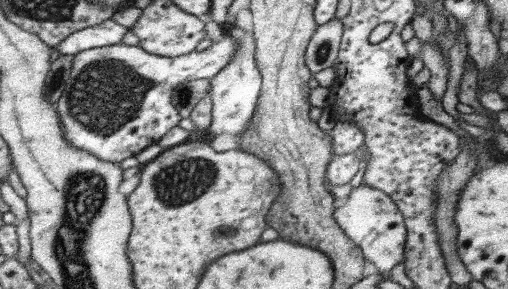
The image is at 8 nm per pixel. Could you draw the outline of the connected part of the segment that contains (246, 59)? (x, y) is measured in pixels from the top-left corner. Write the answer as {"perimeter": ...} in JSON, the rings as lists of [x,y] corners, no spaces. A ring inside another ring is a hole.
{"perimeter":[[[235,21],[223,25],[223,35],[237,42],[237,51],[229,59],[229,63],[210,79],[208,92],[212,101],[210,111],[211,123],[206,129],[213,137],[221,133],[239,136],[249,125],[249,119],[255,111],[255,103],[260,89],[260,75],[254,61],[253,37],[236,25]]]}

